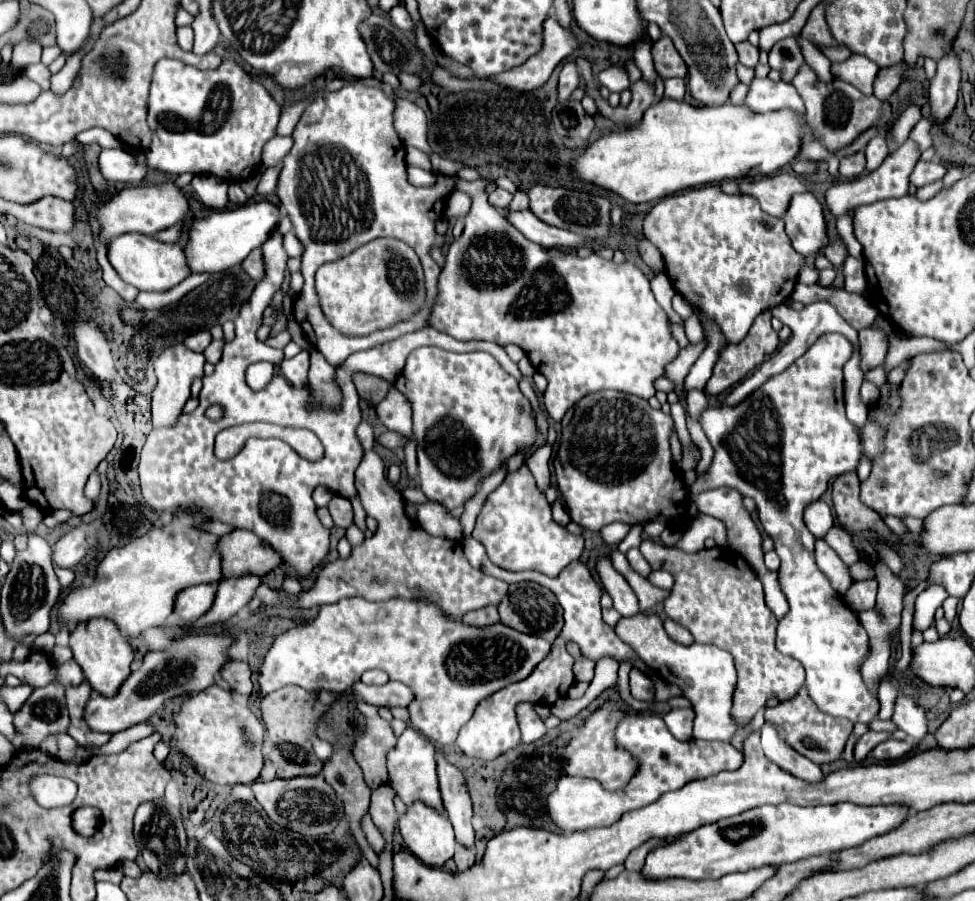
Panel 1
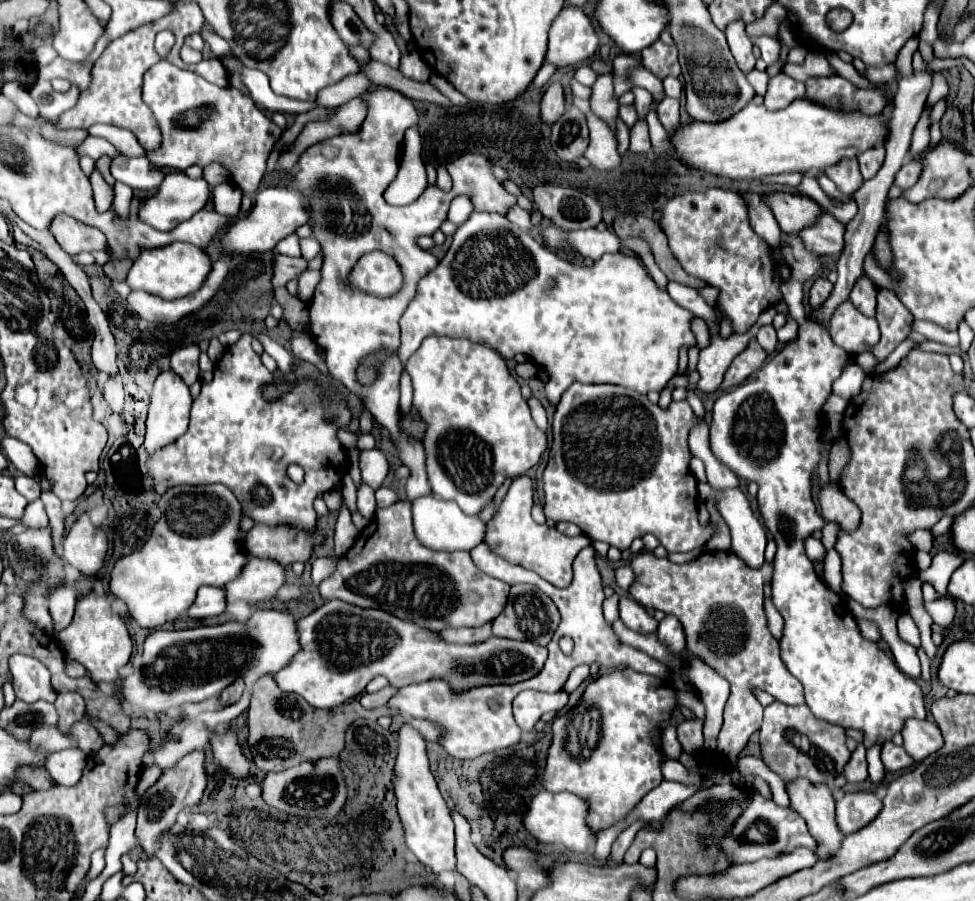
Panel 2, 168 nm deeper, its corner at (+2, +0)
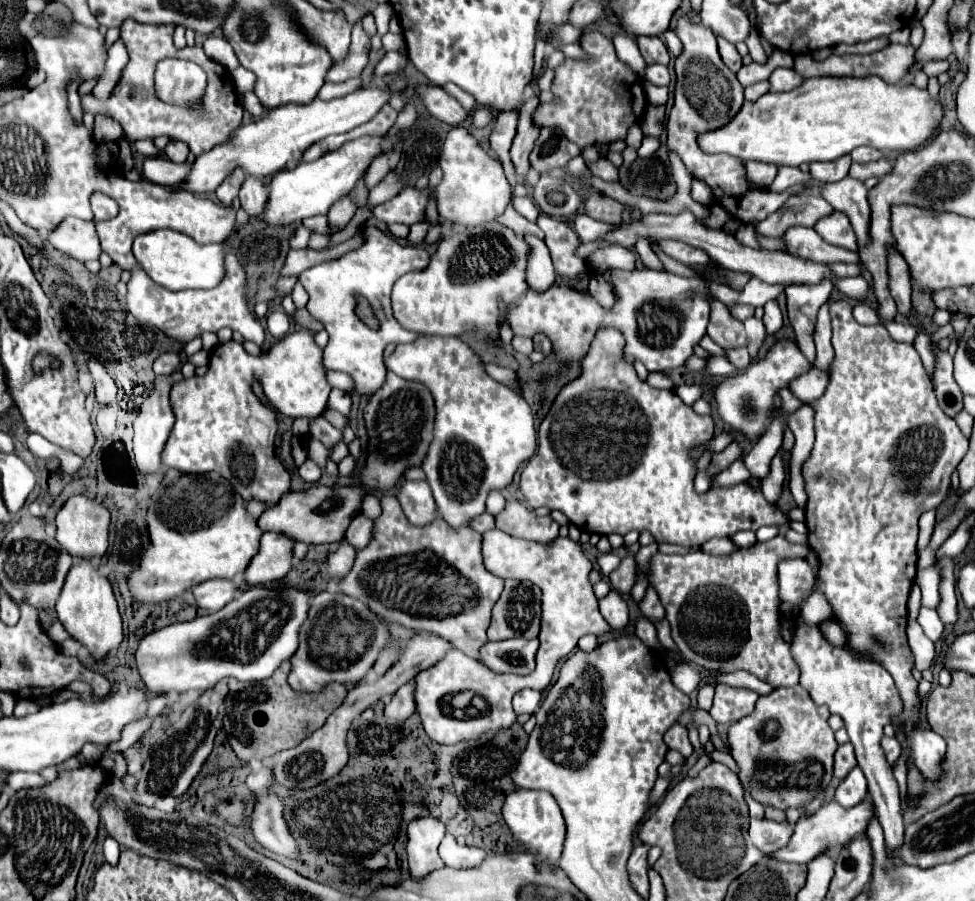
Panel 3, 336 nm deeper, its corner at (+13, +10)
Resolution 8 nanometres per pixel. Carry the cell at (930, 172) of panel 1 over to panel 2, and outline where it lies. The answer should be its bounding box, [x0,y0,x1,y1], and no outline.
[894,160,922,190]

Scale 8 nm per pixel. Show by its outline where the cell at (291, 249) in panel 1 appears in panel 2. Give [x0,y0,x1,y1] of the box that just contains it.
[300,238,320,260]

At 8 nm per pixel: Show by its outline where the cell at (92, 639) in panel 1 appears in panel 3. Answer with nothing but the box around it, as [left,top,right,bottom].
[57,560,123,660]

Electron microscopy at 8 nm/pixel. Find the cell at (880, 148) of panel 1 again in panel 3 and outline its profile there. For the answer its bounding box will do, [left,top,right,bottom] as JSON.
[851,146,883,162]

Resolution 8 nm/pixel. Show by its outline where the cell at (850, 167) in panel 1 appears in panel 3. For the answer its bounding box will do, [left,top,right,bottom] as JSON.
[811,156,851,184]

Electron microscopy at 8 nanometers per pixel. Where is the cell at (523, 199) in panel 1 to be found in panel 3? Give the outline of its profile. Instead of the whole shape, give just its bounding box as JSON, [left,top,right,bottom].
[537,214,585,278]

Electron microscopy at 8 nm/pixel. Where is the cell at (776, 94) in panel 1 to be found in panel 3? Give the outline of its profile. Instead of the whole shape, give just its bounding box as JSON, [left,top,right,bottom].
[769,68,803,92]

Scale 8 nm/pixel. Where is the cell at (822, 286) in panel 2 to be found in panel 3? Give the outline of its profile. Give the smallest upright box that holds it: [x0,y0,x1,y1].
[785,280,831,360]

